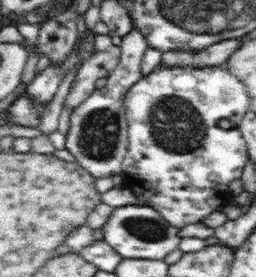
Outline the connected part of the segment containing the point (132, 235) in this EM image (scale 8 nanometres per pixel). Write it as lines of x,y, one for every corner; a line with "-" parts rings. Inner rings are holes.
125,205
111,211
109,221
101,227
103,240
125,259
154,259
163,261
181,243
179,228
165,220
165,216
151,206

